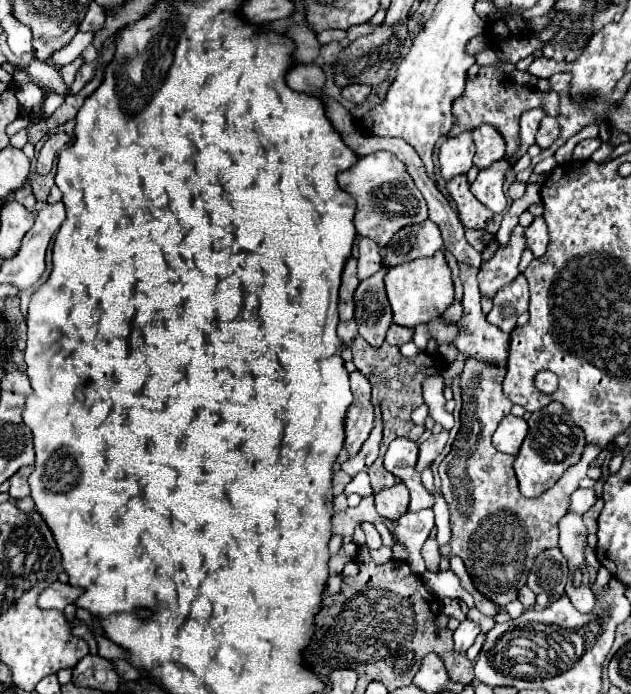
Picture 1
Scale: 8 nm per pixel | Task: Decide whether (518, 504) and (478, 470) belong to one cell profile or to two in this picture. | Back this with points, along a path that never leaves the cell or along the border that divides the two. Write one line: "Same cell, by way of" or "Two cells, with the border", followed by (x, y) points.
Same cell, by way of (494, 498)

